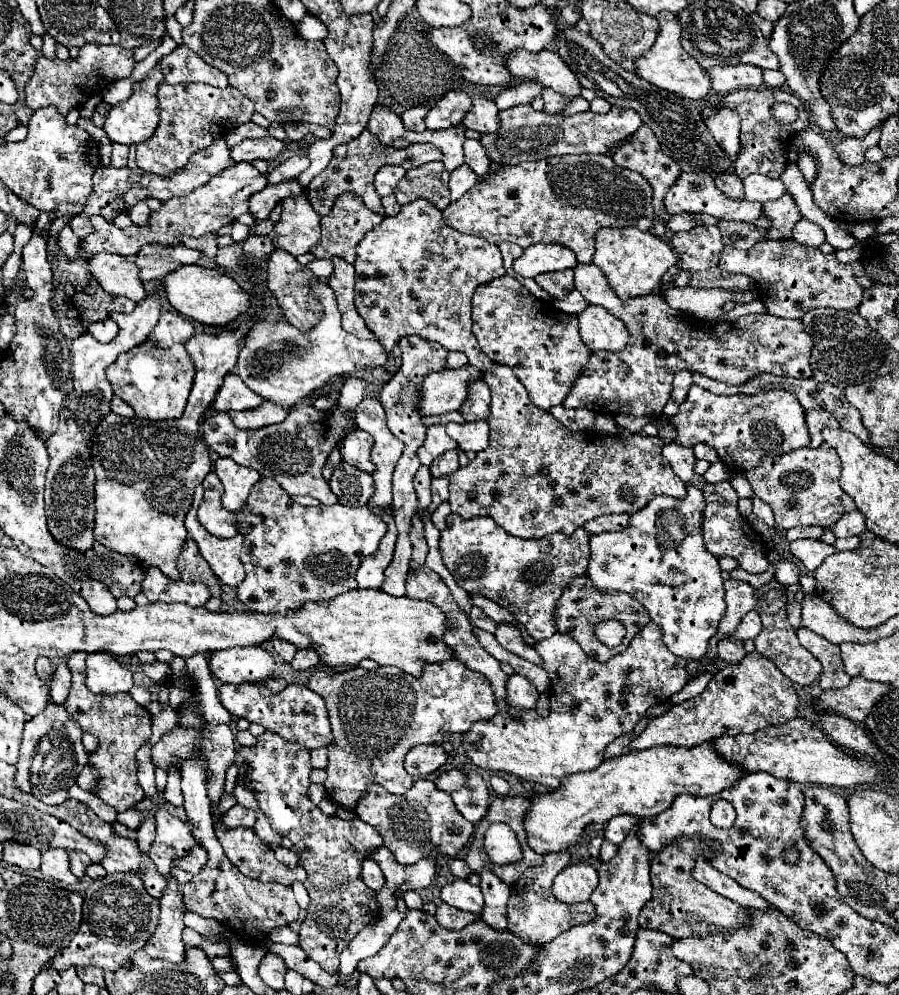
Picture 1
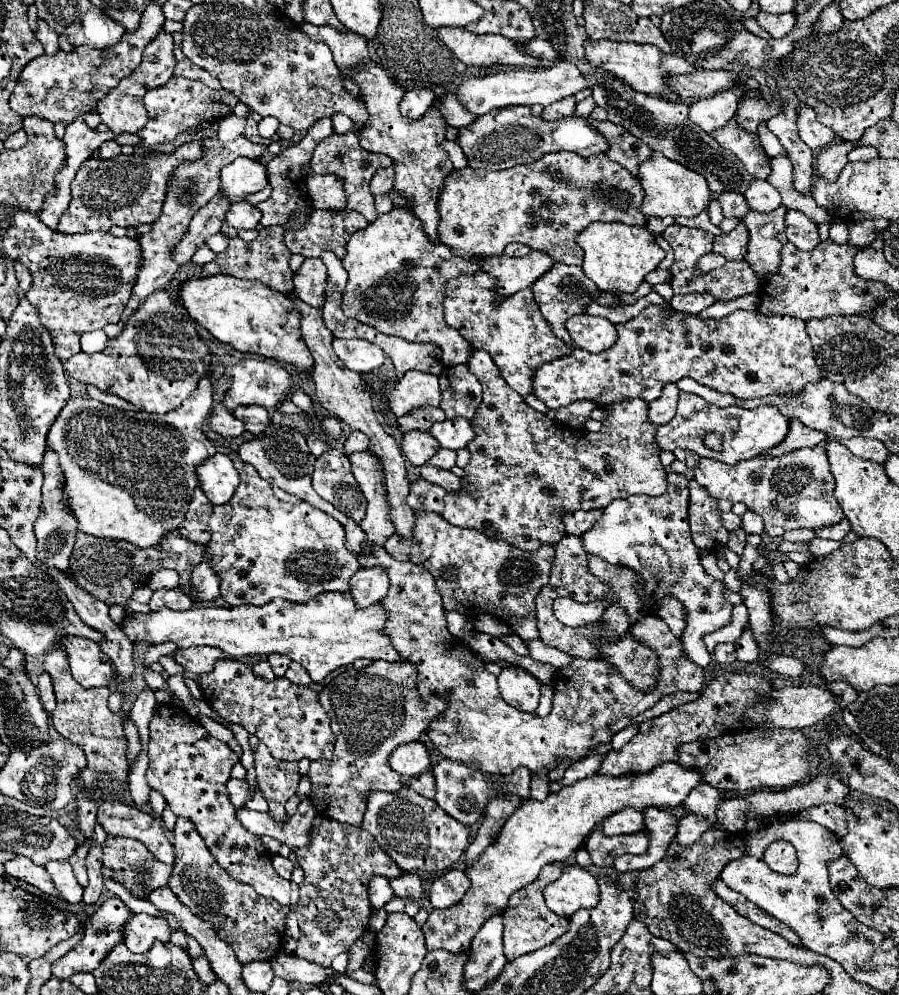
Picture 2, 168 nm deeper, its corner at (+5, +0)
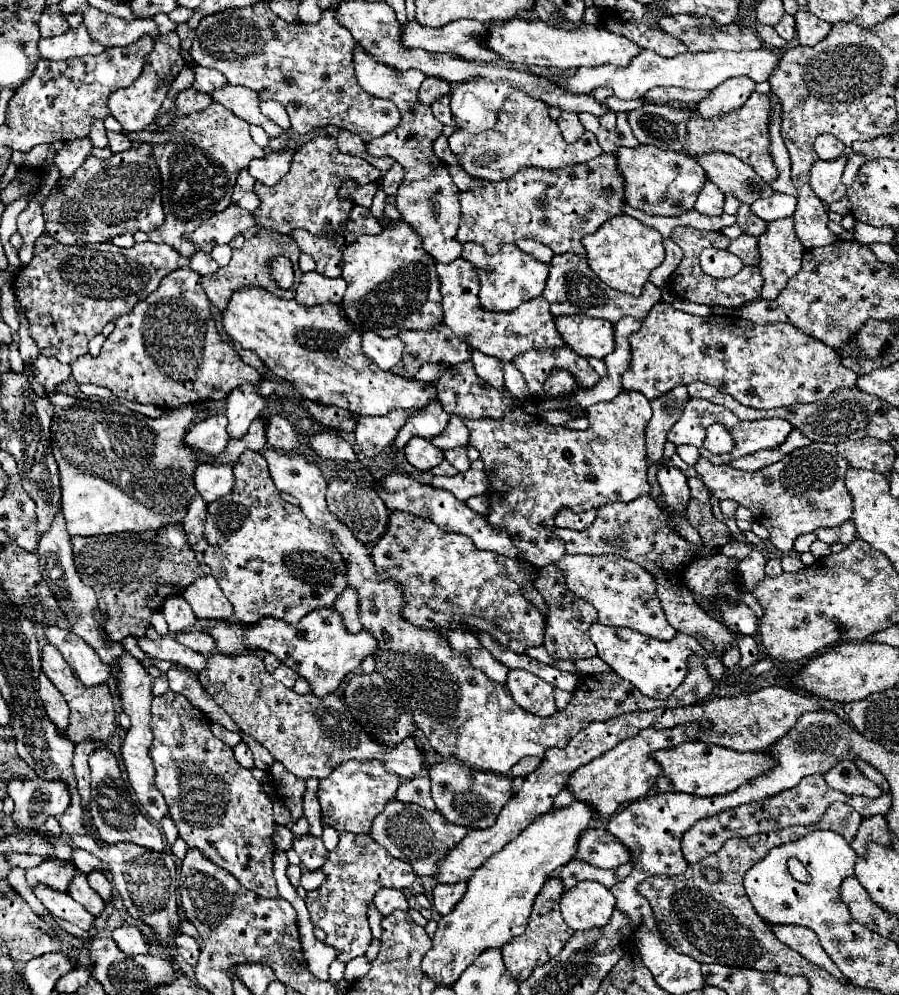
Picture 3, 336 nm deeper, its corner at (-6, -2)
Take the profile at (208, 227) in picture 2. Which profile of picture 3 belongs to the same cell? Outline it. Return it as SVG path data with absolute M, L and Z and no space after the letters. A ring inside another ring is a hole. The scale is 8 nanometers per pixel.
M242 169L242 171L240 171L240 175L238 175L238 181L236 181L236 187L234 187L232 203L238 203L238 201L240 201L240 197L242 197L244 193L252 191L254 183L256 183L256 179L254 179L252 175L248 175L248 171L246 171L246 169Z

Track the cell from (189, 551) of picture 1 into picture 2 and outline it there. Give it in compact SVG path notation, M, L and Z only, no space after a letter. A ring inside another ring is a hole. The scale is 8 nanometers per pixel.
M179 531L169 533L163 537L161 543L149 549L139 549L127 541L115 541L115 539L99 539L87 533L77 533L77 543L71 553L71 577L87 589L91 595L101 599L107 605L127 605L127 599L133 595L133 591L147 583L149 575L157 569L175 569L181 577L181 587L189 585L189 575L193 567L201 561L203 547L199 543L193 543L179 535Z

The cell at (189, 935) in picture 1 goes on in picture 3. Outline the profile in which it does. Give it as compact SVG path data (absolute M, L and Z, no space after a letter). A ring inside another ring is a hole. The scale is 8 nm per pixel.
M176 935L176 947L182 955L182 959L190 965L196 965L198 963L198 955L200 955L200 949L198 949L198 943L188 937L188 935Z

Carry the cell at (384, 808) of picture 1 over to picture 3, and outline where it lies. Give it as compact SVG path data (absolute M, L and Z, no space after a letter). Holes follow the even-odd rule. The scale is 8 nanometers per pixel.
M390 801L386 809L374 819L372 823L372 833L370 837L378 841L392 857L408 861L412 865L416 875L434 875L436 865L440 859L444 859L468 833L468 829L448 823L438 811L426 811L420 805L414 803L400 803L400 801Z

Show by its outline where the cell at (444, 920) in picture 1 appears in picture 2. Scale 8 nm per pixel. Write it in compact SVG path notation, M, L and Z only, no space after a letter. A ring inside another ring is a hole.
M669 761L645 773L627 773L619 777L595 773L569 787L561 787L561 791L551 793L545 801L525 799L505 821L497 841L485 849L471 869L465 869L471 877L471 893L467 893L455 907L433 909L429 913L429 919L423 925L427 949L445 949L451 953L467 951L485 919L489 915L503 913L511 893L529 885L539 875L543 865L565 861L571 853L575 853L597 823L625 807L637 811L645 811L647 807L677 807L683 803L681 799L685 799L685 795L689 795L689 791L699 783L701 771L679 767L677 761Z

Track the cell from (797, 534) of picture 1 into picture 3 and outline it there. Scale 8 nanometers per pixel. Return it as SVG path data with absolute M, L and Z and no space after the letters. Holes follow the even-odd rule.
M808 533L808 535L800 535L794 543L794 551L796 553L808 553L810 545L816 541L816 535L814 533Z

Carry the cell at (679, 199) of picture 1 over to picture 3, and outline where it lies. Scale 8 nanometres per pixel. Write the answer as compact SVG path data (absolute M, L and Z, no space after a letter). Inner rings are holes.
M638 145L634 149L620 147L616 151L616 161L624 179L626 203L648 215L672 217L694 209L694 201L706 183L706 173L696 159L684 153L656 149L652 145Z

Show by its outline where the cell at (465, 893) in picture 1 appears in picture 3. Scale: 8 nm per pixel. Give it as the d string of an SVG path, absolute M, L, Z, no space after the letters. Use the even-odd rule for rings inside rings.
M456 883L456 885L436 885L432 889L432 899L434 899L434 909L440 915L448 915L456 903L464 897L466 893L466 883Z

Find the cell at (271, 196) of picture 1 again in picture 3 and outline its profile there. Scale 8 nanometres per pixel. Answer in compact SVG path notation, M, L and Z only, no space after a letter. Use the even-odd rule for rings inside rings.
M230 205L228 209L224 209L224 213L216 213L208 221L204 221L204 225L200 225L196 231L188 233L188 241L192 241L196 249L210 253L210 249L214 249L216 245L228 243L230 239L234 239L236 235L244 233L254 225L256 223L250 211Z

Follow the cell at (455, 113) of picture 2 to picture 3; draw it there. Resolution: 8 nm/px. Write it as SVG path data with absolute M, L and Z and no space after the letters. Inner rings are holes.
M444 95L444 97L438 97L432 105L432 115L442 123L442 125L450 125L450 127L456 127L454 119L452 119L452 113L450 113L450 97Z

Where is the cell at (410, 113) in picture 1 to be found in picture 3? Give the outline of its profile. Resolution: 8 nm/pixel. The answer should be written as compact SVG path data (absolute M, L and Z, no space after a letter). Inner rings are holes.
M426 77L424 83L420 85L420 93L418 99L424 105L430 105L432 101L436 101L440 95L448 95L450 93L450 85L438 77Z

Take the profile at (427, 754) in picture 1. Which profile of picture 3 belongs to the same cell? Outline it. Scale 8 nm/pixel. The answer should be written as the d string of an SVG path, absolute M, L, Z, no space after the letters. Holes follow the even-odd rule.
M214 653L208 657L208 669L202 669L198 679L246 735L264 745L276 761L300 779L326 779L336 765L350 759L378 759L384 763L388 773L402 779L410 779L424 769L424 755L418 751L412 737L406 737L394 747L386 747L366 731L354 733L354 719L342 697L334 693L324 699L314 693L298 695L270 677L262 659L254 653Z

